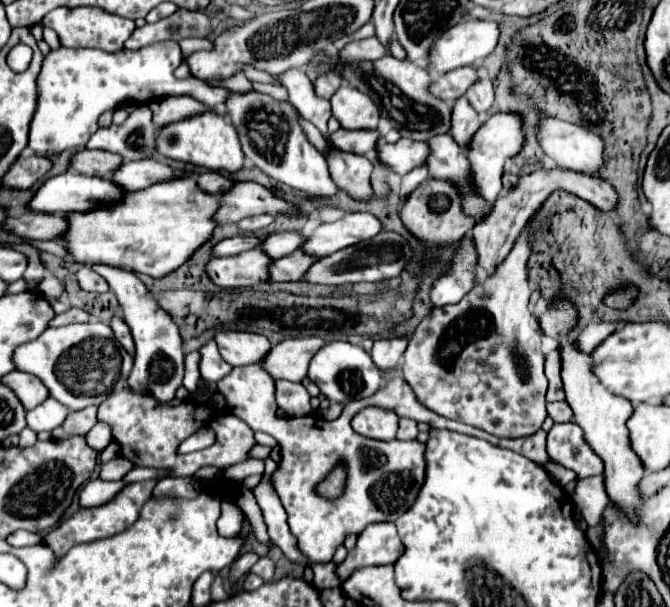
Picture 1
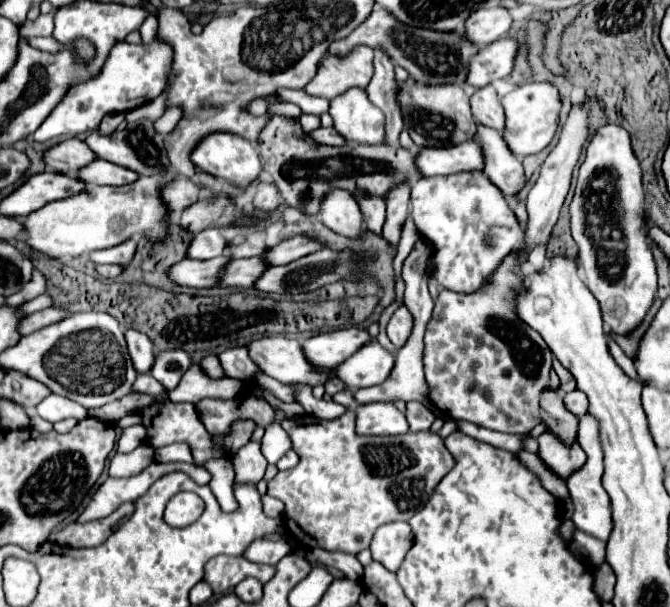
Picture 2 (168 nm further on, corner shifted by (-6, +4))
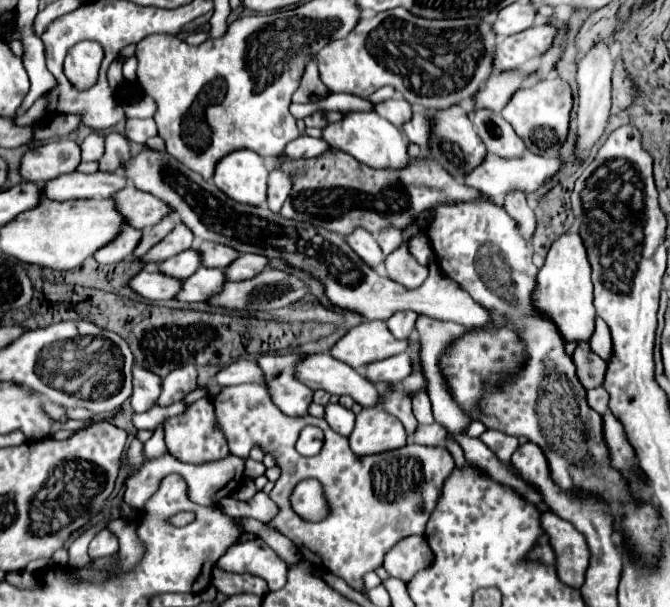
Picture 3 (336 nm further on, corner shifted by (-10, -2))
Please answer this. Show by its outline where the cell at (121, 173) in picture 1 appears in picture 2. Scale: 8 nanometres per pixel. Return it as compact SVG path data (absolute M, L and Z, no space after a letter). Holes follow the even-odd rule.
M96 160L78 172L78 178L86 184L102 184L102 186L122 186L132 184L140 176L130 168L116 166L108 160Z

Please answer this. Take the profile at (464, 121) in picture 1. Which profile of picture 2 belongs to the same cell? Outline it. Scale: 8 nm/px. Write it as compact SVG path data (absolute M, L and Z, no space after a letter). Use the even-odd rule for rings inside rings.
M478 126L474 140L482 144L482 154L486 156L486 170L484 174L506 194L506 196L516 196L524 184L524 170L520 160L516 156L510 156L508 146L502 140L500 132L494 132L492 128L482 128Z

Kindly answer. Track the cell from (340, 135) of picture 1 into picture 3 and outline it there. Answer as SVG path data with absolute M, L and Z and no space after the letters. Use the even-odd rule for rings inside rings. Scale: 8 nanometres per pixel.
M298 136L294 142L288 142L286 148L282 150L282 158L294 160L294 158L316 158L322 156L322 152L328 150L328 144L322 138L308 138L308 136Z

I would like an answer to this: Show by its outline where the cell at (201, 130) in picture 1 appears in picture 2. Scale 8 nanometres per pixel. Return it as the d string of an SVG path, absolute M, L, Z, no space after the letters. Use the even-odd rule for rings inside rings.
M212 132L212 134L204 136L204 140L200 140L196 144L196 148L190 152L190 160L200 170L220 176L224 180L236 182L240 186L248 186L252 180L256 180L260 176L260 160L258 160L258 154L254 152L254 148L250 146L250 142L246 138L242 138L238 134L230 134L230 132Z

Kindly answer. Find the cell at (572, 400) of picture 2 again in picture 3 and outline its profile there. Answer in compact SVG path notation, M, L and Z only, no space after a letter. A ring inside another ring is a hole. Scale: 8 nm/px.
M602 386L594 388L594 390L588 390L588 404L598 414L604 414L608 410L608 394L606 394L606 390Z

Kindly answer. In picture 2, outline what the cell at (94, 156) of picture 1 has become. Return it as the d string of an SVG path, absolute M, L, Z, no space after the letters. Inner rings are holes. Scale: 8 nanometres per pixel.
M72 138L56 144L52 150L44 154L46 168L52 172L64 172L68 176L76 176L80 168L98 160L98 156L88 148L86 142Z

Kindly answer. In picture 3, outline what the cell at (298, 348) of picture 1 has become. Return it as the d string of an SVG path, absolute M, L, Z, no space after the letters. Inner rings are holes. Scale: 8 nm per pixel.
M372 320L354 326L336 342L330 354L354 370L364 370L370 362L378 362L406 350L408 340L396 340L384 322Z

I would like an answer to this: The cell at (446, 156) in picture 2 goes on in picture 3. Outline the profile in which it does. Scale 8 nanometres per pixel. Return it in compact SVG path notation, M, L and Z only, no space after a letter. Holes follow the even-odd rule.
M488 154L486 160L464 178L464 184L468 184L468 186L472 186L472 188L476 188L482 194L488 194L492 198L502 198L514 190L530 194L530 192L536 192L538 188L542 188L560 170L562 170L562 166L560 166L558 158L554 158L554 162L542 162L542 158L538 158L536 154L526 154L524 158L506 160L506 158L496 158L494 154Z

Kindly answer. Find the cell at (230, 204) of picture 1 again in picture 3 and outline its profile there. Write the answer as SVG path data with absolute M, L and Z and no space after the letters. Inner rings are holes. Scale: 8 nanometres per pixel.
M178 222L176 228L174 228L162 242L158 242L156 246L152 246L152 250L148 250L146 256L140 258L140 262L142 262L142 264L162 262L162 260L166 260L166 258L170 258L170 256L180 254L182 250L188 250L190 244L192 244L192 240L194 240L192 232L190 232L182 222Z

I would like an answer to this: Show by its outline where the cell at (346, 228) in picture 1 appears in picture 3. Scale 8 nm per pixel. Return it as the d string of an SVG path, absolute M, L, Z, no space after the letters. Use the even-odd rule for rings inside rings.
M240 254L234 262L230 262L230 266L226 266L224 276L228 282L248 280L256 276L258 272L262 272L266 264L268 264L268 258L262 258L258 254Z

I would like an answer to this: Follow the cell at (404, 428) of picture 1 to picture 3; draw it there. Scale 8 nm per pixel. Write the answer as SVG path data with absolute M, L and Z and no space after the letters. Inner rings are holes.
M418 390L414 394L410 394L412 398L412 412L416 416L416 420L420 424L432 424L434 416L432 416L432 408L430 408L430 398L424 390Z

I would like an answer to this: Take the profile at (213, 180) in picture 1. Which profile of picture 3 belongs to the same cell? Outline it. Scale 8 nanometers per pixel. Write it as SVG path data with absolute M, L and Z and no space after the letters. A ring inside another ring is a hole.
M128 184L126 188L118 190L118 194L112 196L114 208L126 218L126 226L132 228L148 228L160 222L166 214L172 214L172 210L152 194L144 194L142 190Z

